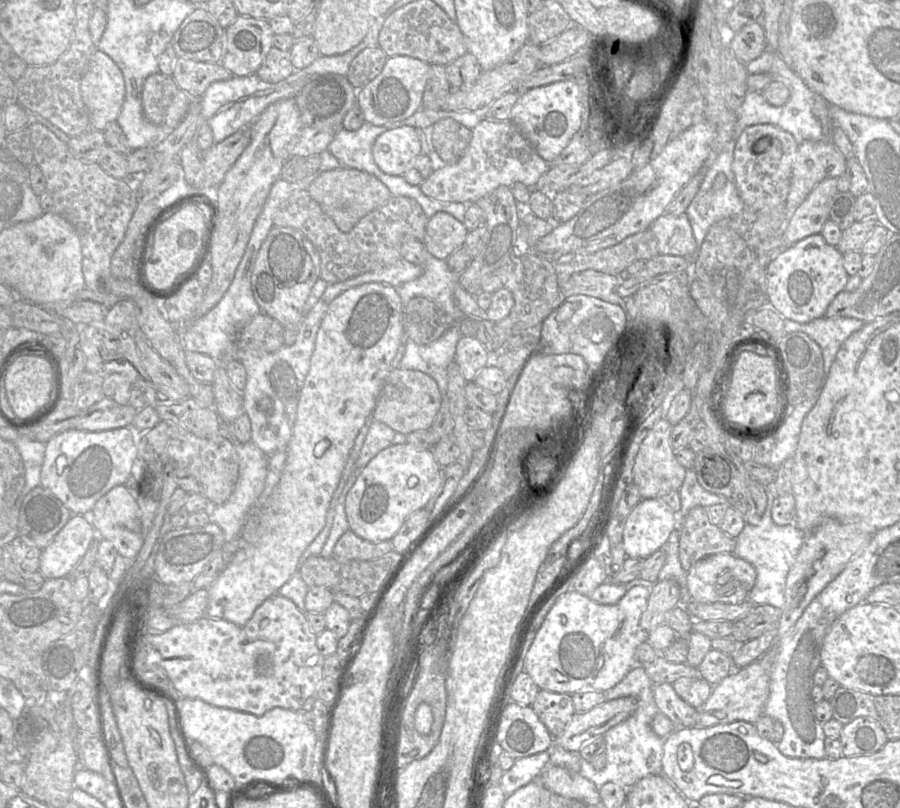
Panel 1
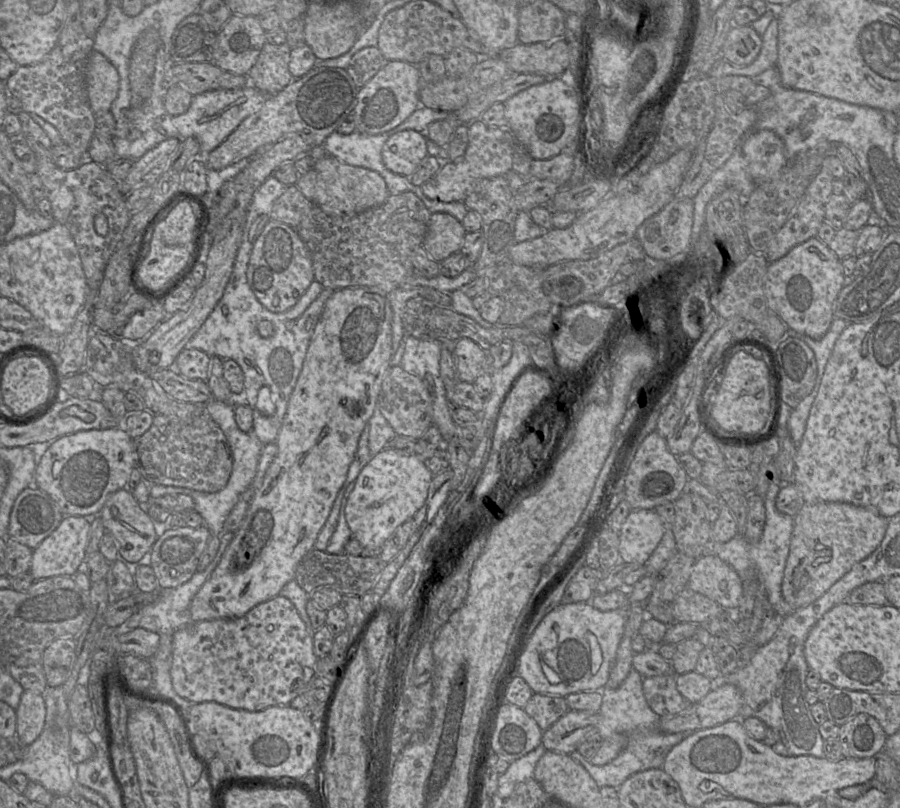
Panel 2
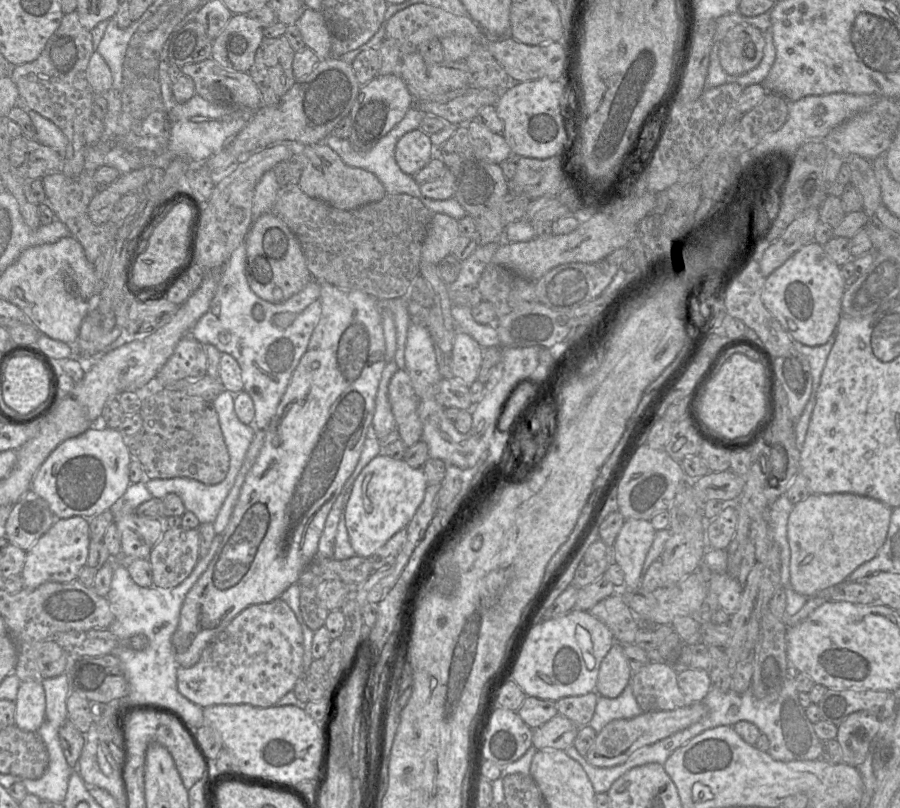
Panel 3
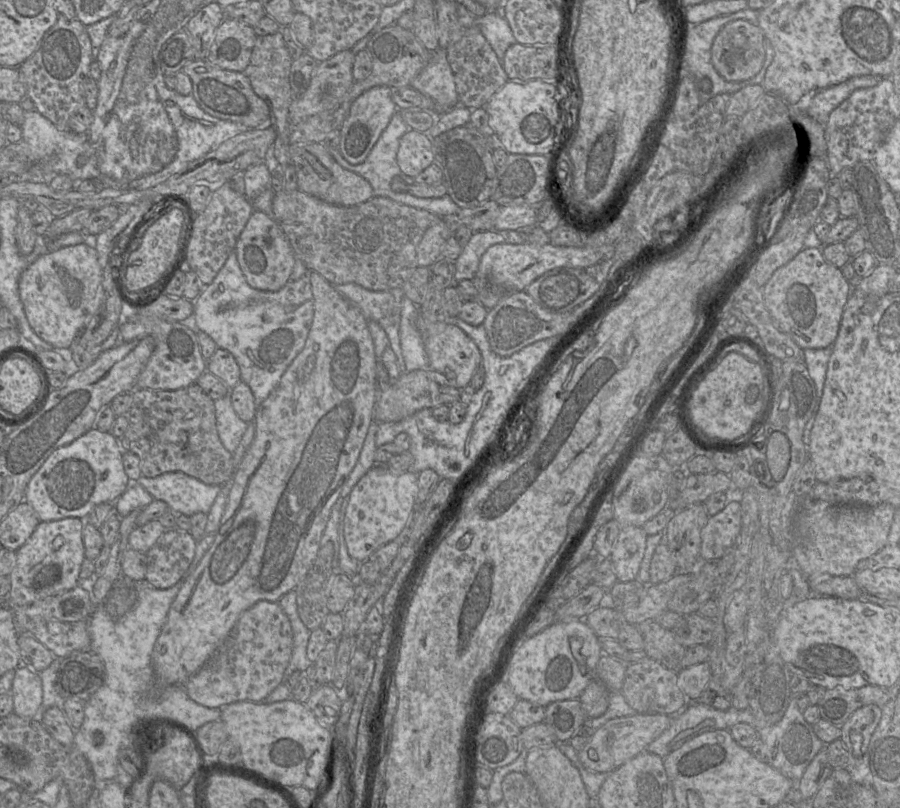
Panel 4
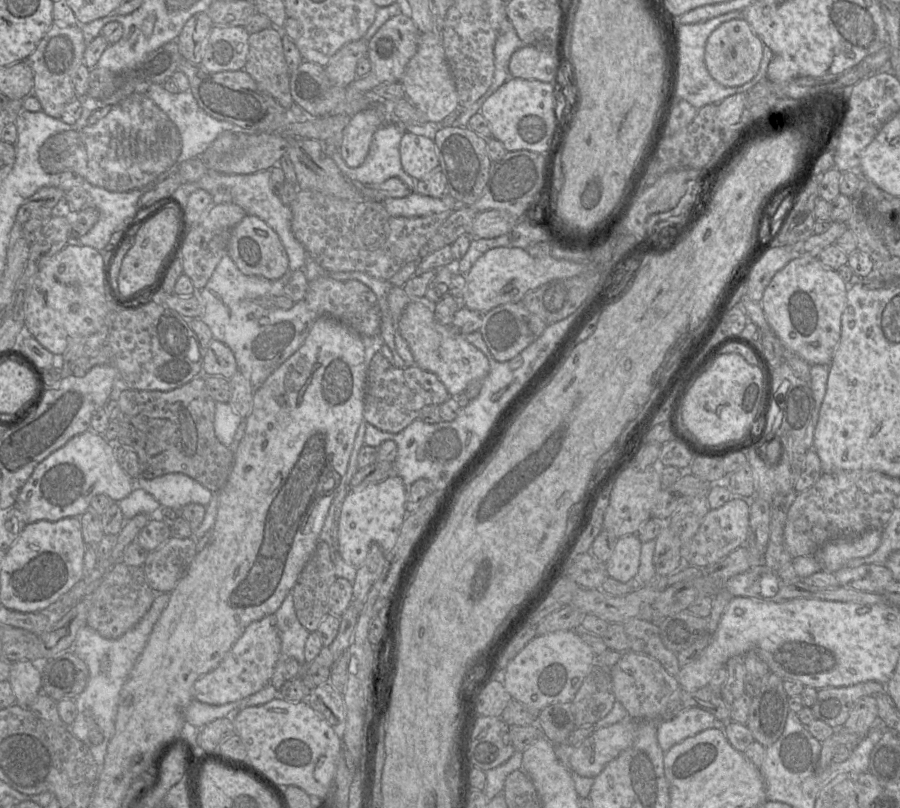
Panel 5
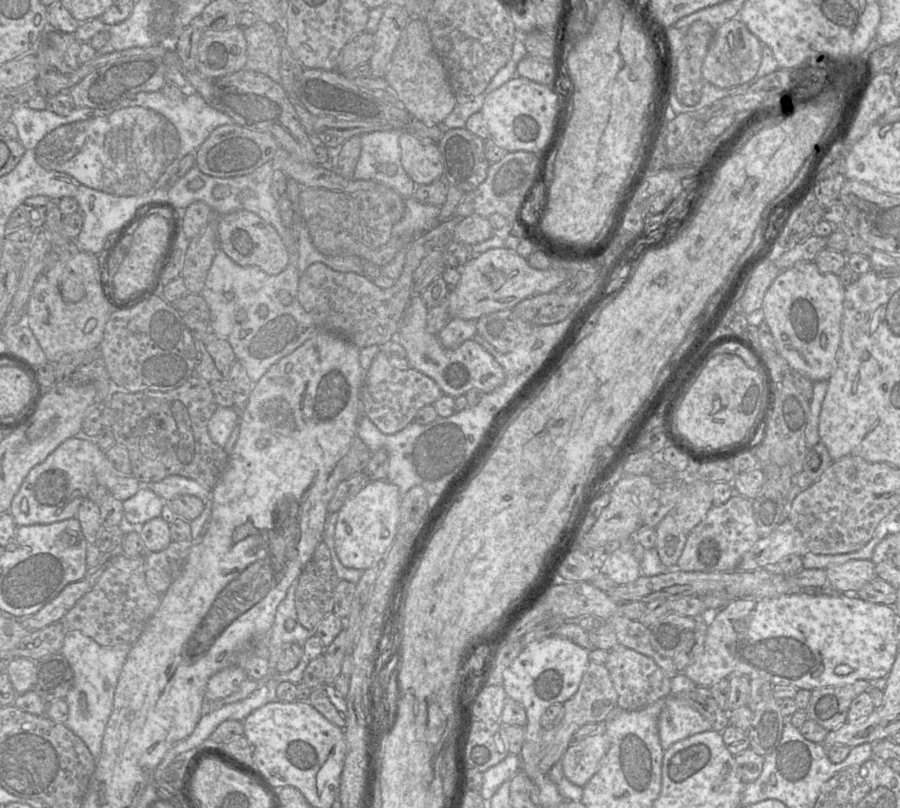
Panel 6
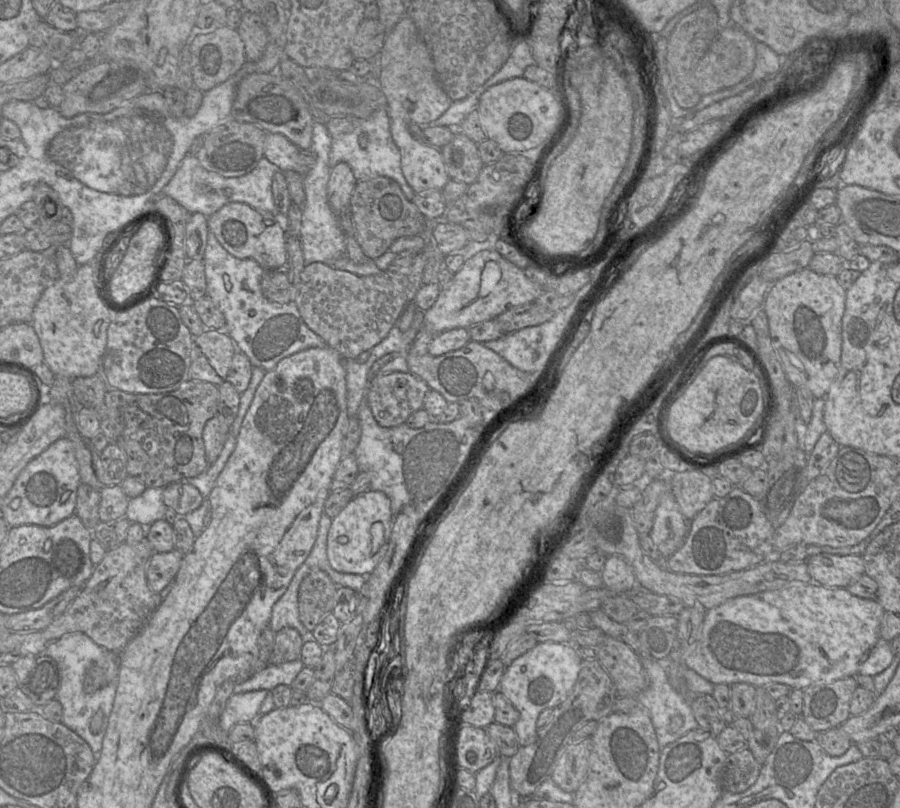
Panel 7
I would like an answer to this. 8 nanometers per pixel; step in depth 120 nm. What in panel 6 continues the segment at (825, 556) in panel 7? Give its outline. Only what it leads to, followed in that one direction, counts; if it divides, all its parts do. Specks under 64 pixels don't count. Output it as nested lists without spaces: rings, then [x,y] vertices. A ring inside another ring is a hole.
[[[850,560],[826,569],[827,585],[831,590],[857,593],[866,583],[877,578],[871,560]]]

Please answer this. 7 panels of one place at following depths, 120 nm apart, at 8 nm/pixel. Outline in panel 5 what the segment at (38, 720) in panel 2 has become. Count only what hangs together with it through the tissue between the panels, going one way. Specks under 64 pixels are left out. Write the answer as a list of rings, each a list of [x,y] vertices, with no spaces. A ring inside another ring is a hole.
[[[21,660],[11,663],[9,681],[16,696],[16,704],[28,707],[42,693],[41,672],[38,663]]]

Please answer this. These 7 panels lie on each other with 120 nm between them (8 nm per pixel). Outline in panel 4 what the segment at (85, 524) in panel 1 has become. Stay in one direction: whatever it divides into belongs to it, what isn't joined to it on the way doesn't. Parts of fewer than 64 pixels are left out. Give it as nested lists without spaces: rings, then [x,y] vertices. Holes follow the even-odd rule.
[[[75,517],[38,524],[26,543],[16,550],[16,566],[9,575],[11,590],[6,598],[9,608],[30,605],[80,584],[80,570],[85,559],[84,524],[85,520]]]

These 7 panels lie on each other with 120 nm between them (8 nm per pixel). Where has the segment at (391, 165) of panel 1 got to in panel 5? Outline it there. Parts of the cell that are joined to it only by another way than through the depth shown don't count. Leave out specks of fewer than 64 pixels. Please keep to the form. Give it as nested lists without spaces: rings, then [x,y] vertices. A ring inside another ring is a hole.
[[[406,131],[400,142],[400,158],[404,171],[417,180],[439,169],[433,132],[416,134]]]

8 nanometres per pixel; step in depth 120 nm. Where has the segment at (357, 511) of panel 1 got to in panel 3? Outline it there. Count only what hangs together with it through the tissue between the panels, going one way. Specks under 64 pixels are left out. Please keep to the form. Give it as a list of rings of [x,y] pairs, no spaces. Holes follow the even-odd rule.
[[[379,454],[363,468],[355,480],[347,503],[345,523],[356,555],[370,558],[393,535],[408,526],[424,499],[427,480],[422,468],[413,468],[403,459],[394,460]]]

